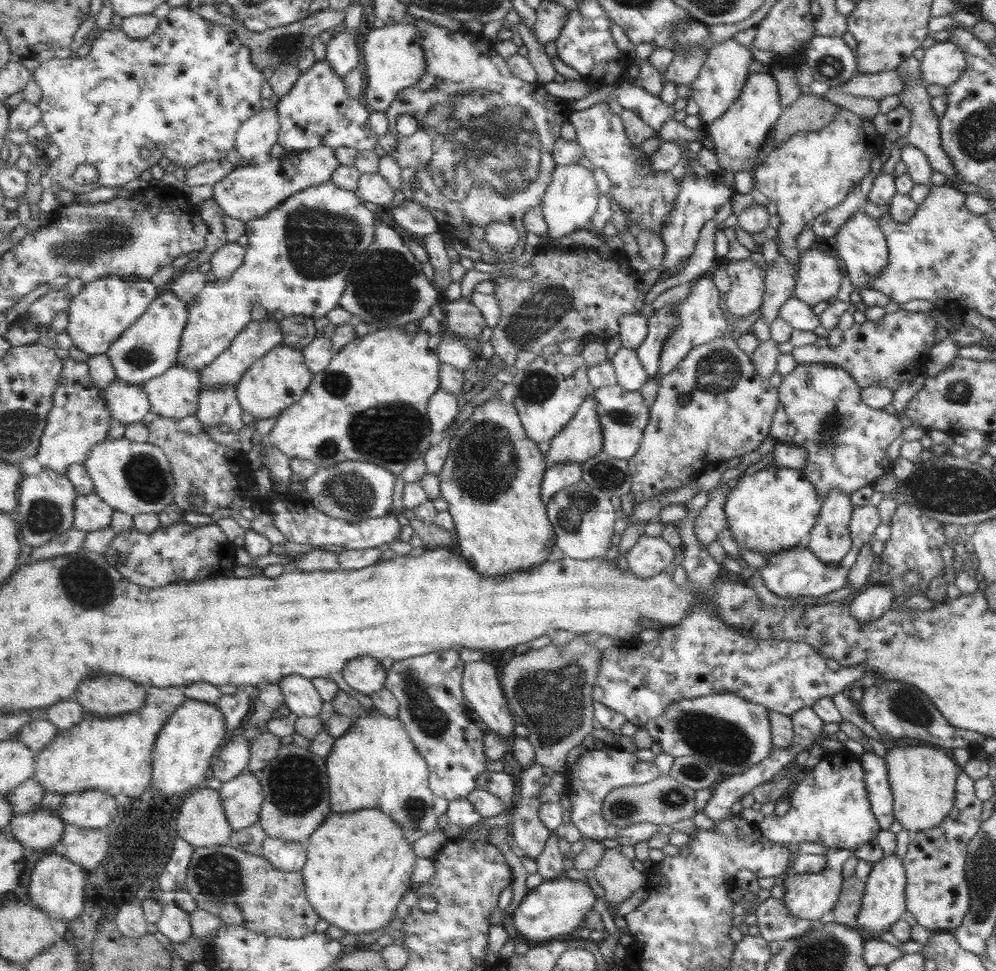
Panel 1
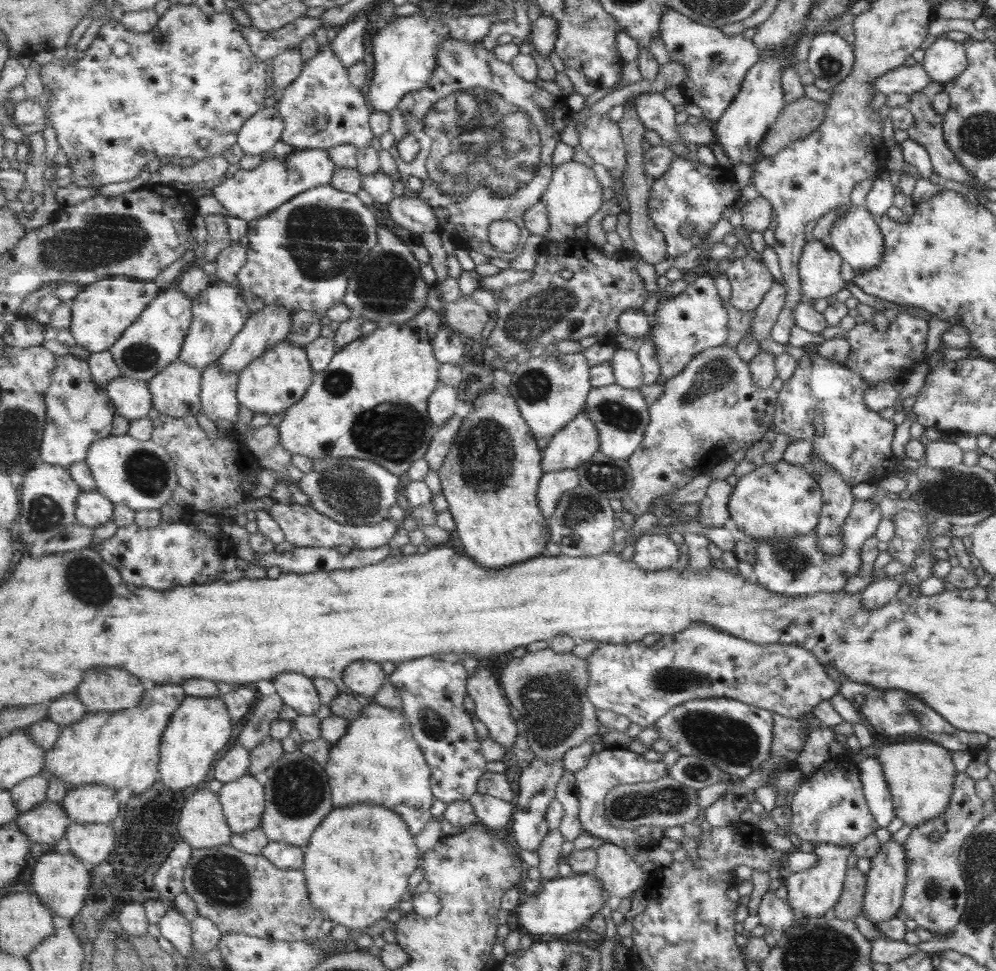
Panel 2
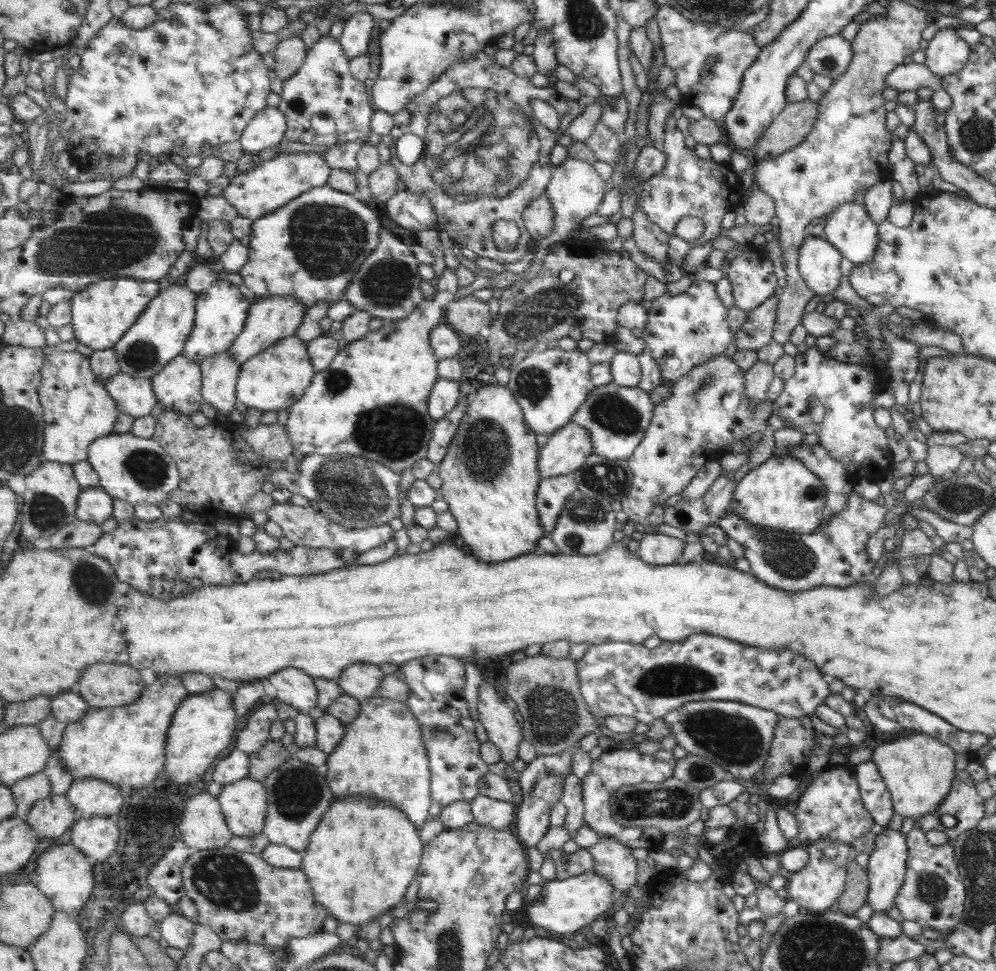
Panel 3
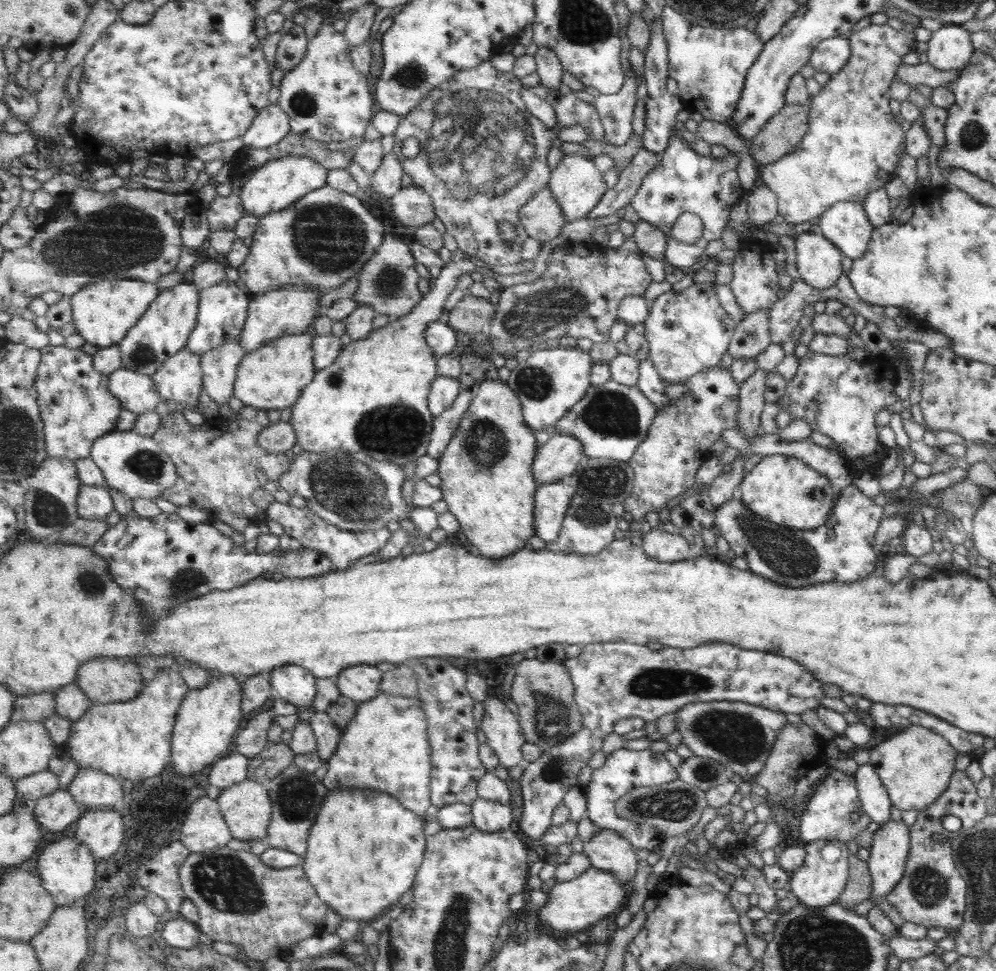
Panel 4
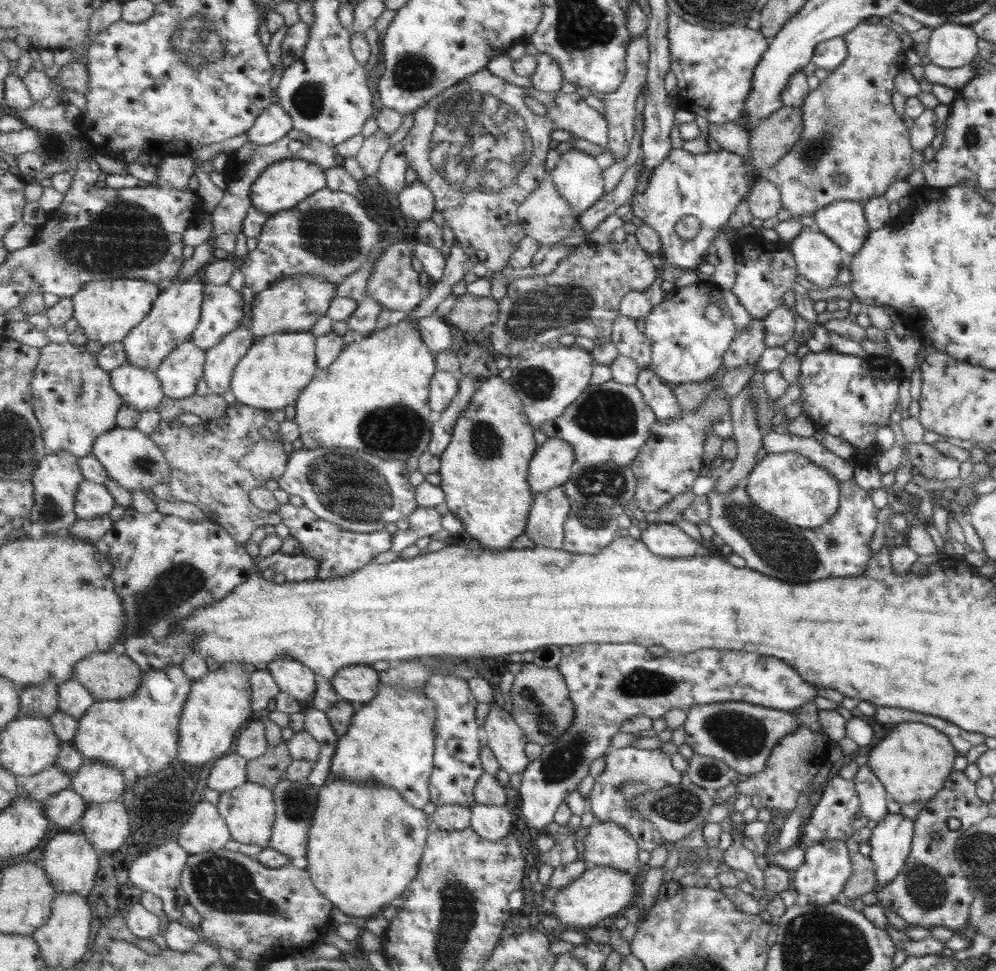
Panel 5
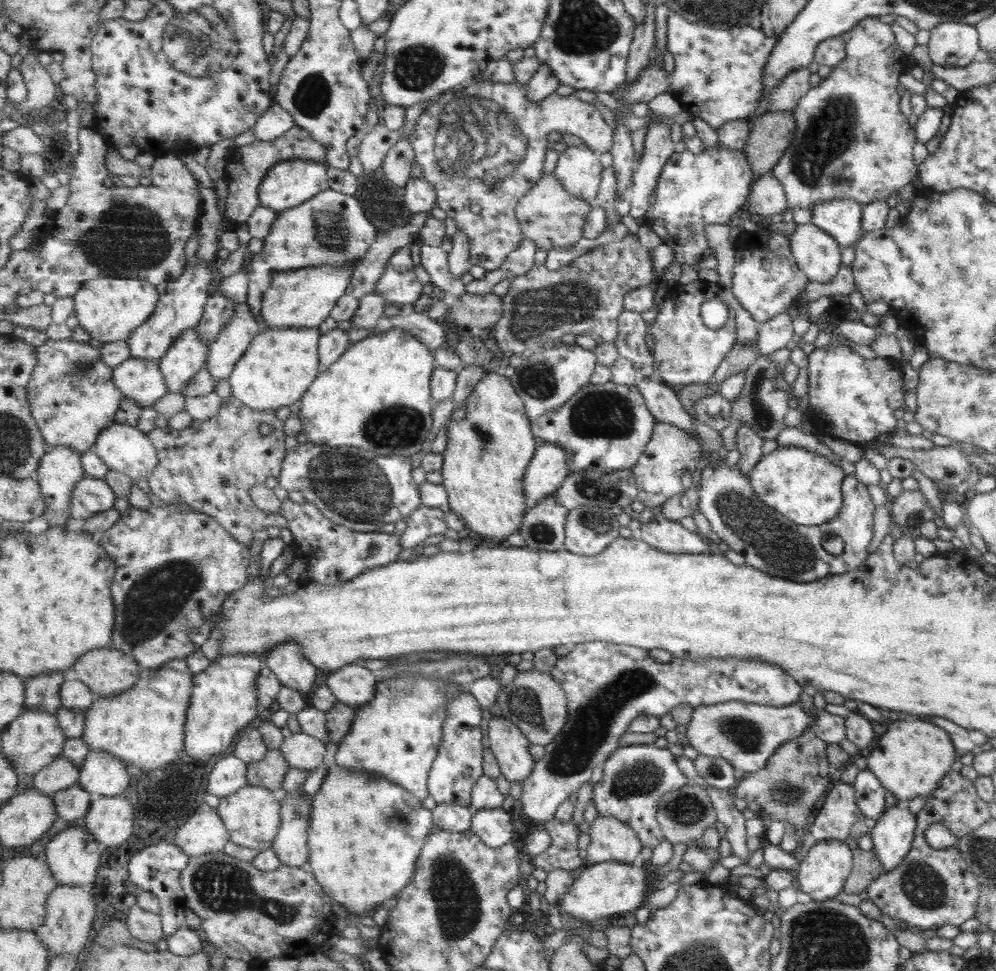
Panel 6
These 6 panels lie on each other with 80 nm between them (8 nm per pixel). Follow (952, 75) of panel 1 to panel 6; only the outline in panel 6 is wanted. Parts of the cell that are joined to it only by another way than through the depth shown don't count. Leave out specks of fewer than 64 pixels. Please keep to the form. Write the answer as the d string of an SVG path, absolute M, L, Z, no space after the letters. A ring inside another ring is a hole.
M962 22L941 23L929 31L926 45L933 64L943 68L966 66L979 50L974 25Z

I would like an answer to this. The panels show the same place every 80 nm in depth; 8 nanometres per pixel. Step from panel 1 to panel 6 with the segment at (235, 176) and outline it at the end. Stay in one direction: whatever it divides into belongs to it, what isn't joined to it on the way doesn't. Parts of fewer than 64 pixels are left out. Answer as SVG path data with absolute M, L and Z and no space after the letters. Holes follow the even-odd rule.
M302 158L283 160L268 170L267 176L259 187L259 198L263 206L278 213L295 208L325 190L330 189L328 167L314 160Z

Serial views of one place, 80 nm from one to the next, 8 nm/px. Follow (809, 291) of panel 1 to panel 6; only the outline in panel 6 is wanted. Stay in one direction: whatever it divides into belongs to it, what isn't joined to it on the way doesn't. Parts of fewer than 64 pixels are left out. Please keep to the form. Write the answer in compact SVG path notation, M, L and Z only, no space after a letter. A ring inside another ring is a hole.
M814 224L795 225L788 240L790 252L800 272L809 282L829 283L839 270L840 249L835 240Z

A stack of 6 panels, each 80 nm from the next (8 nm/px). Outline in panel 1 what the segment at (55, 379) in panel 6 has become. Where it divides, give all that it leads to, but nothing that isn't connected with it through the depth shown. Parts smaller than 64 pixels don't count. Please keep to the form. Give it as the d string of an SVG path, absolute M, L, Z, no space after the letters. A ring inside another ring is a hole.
M73 358L63 361L61 380L54 394L54 407L49 413L36 460L44 469L52 468L66 475L73 463L84 464L92 448L108 439L113 418L104 393L92 383L88 363Z

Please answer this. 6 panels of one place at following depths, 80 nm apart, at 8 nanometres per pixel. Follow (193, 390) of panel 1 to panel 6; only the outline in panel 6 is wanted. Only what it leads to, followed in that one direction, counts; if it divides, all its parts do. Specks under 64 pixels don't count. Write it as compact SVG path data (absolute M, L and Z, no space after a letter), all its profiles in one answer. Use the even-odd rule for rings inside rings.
M196 328L185 331L159 362L168 383L168 392L184 394L191 378L208 362L209 351L210 347L200 339Z

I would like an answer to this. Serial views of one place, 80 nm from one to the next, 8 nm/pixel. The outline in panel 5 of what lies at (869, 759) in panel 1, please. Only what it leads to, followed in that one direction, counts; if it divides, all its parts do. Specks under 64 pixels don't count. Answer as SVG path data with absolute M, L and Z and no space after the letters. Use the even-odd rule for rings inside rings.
M861 765L852 782L860 802L861 814L868 820L879 822L881 817L887 813L885 803L888 801L887 794L879 780L867 765Z

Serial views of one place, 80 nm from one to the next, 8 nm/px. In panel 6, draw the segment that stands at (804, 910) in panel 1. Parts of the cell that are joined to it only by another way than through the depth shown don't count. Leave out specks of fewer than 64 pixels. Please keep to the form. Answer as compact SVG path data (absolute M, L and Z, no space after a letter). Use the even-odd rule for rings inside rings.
M835 839L818 840L807 850L805 858L793 868L796 872L794 884L801 892L808 894L812 901L820 903L827 899L833 899L842 890L844 880L850 873L851 860L852 852L843 841Z

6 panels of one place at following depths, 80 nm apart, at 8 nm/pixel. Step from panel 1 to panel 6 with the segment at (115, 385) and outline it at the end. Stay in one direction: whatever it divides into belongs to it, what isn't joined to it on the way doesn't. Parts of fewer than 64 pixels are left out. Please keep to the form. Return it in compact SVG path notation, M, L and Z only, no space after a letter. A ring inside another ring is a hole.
M129 358L114 368L113 381L125 396L137 401L143 407L154 404L168 393L168 383L159 364L146 360Z

